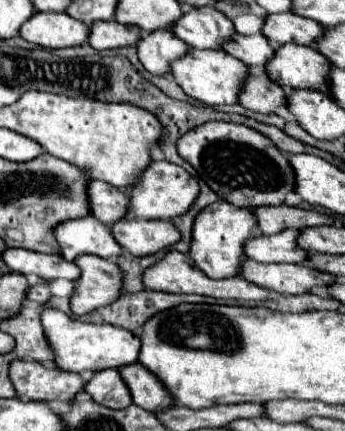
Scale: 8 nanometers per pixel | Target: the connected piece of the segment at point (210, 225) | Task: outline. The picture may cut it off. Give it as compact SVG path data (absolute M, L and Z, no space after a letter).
M218 200L206 206L192 224L192 240L190 240L190 256L194 264L210 278L228 278L236 276L240 264L244 262L242 244L250 236L258 236L260 230L256 226L256 218L248 208L234 208L226 200Z

